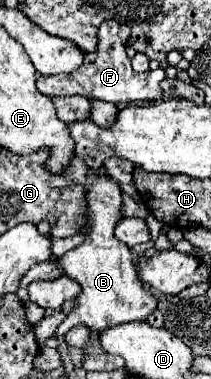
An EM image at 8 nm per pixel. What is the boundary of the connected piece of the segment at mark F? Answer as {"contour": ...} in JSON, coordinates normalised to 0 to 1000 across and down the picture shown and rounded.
{"contour":[[[540,50],[493,53],[464,79],[474,116],[455,137],[427,137],[398,148],[398,169],[332,190],[332,195],[275,195],[275,201],[227,201],[218,211],[180,211],[171,227],[199,248],[218,253],[408,253],[408,259],[474,259],[531,274],[569,269],[645,269],[645,264],[701,264],[739,269],[768,264],[768,232],[758,216],[787,206],[777,179],[749,185],[701,185],[682,195],[654,195],[626,185],[607,142],[597,142],[597,106],[621,90],[621,74],[588,58]]]}

